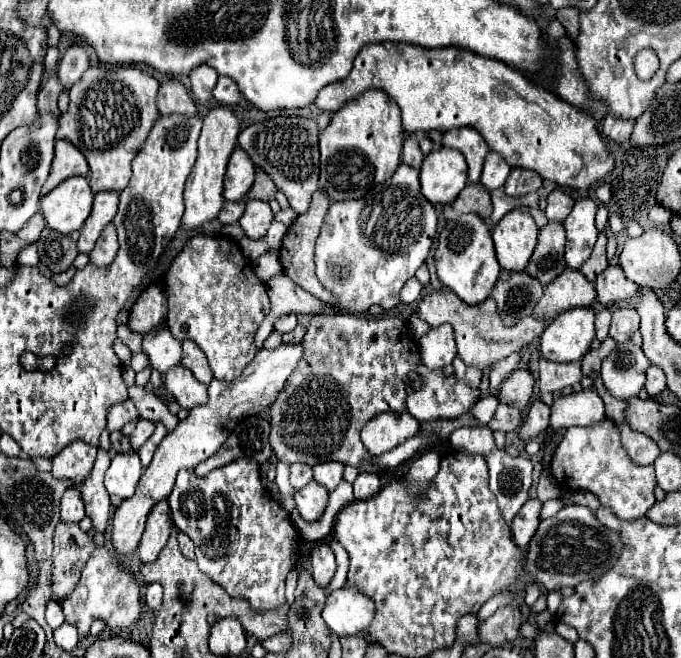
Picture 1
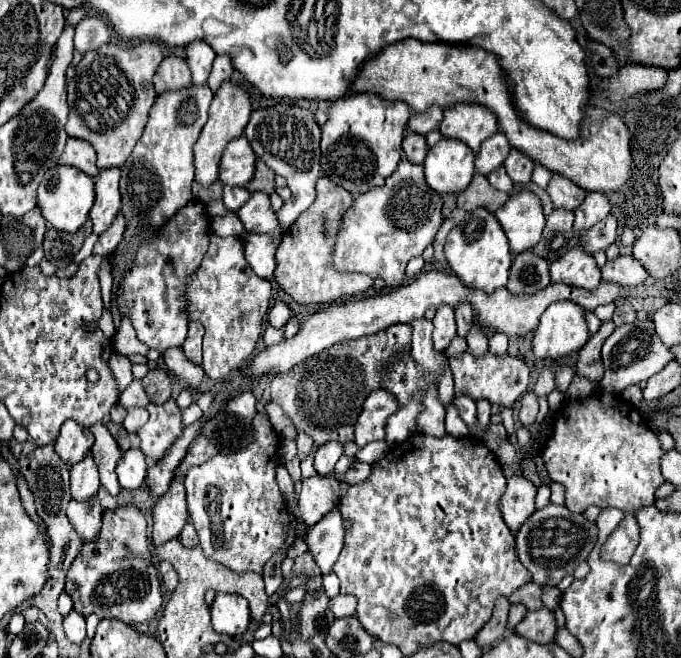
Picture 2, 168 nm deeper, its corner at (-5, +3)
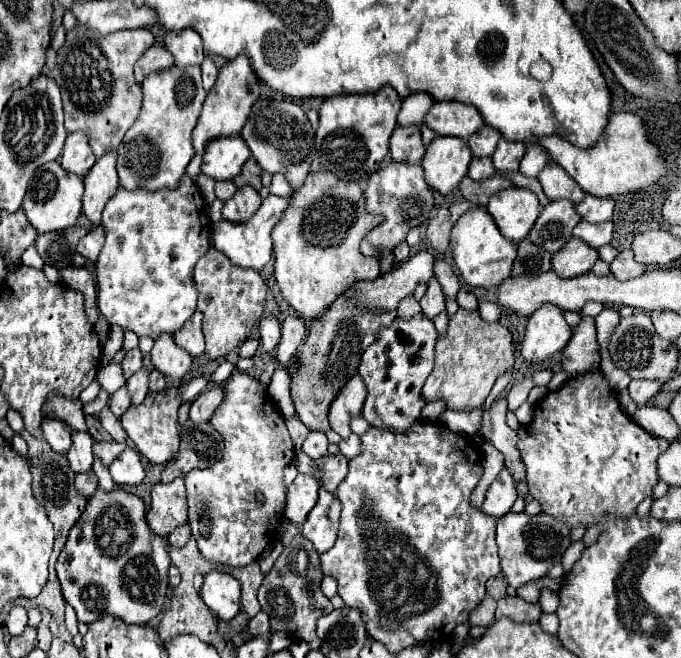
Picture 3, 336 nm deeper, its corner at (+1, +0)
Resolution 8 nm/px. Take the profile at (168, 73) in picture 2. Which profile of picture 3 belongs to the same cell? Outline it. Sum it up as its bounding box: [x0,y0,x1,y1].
[135,43,175,83]

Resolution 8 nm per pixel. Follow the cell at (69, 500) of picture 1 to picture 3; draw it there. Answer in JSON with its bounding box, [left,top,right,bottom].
[67,431,93,473]

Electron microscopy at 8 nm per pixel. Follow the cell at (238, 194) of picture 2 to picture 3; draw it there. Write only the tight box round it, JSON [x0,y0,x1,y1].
[215,181,235,201]

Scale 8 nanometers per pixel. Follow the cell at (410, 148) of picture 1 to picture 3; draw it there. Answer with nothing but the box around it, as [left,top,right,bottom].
[389,125,425,165]

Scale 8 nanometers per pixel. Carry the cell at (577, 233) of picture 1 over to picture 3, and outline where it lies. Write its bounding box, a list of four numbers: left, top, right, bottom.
[577,195,615,223]

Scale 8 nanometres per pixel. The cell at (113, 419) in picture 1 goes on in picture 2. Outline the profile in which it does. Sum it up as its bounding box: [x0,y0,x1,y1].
[119,380,149,410]

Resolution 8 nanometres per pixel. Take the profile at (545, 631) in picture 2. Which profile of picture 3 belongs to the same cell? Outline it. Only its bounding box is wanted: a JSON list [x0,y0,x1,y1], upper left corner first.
[497,597,541,621]

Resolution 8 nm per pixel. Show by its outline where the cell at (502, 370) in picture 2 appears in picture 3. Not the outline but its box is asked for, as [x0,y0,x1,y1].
[421,309,513,411]

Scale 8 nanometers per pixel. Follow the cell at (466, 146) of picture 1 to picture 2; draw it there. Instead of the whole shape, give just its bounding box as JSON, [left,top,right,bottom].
[439,104,499,154]

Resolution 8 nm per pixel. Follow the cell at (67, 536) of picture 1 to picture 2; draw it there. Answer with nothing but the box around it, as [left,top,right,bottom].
[67,496,103,544]

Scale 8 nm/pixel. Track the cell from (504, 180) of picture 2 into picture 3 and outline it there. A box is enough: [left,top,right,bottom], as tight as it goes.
[467,157,495,181]

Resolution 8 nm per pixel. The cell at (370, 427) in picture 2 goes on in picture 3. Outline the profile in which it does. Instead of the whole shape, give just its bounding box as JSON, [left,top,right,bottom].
[329,375,367,439]

